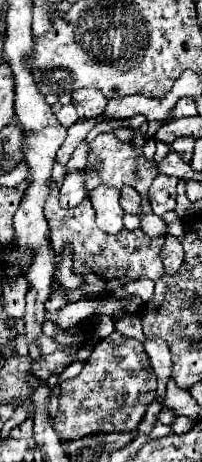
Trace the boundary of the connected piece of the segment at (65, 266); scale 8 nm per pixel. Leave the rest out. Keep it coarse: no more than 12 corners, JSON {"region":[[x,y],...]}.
{"region":[[71,251],[63,253],[59,283],[65,289],[83,285],[71,271]]}

